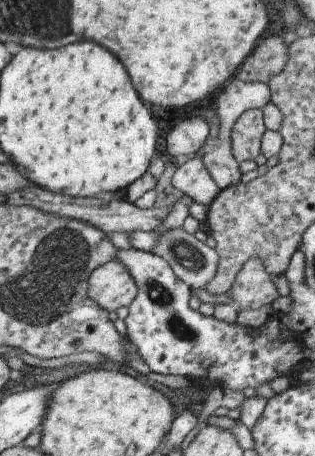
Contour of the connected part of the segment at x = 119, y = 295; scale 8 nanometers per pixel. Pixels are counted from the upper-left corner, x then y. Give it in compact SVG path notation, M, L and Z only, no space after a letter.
M120 260L97 267L88 280L88 295L107 312L129 306L137 296L138 286Z

